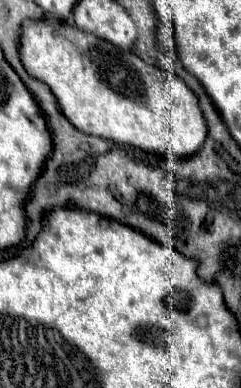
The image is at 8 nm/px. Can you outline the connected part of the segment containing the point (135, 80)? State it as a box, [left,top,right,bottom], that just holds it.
[18,20,208,158]

